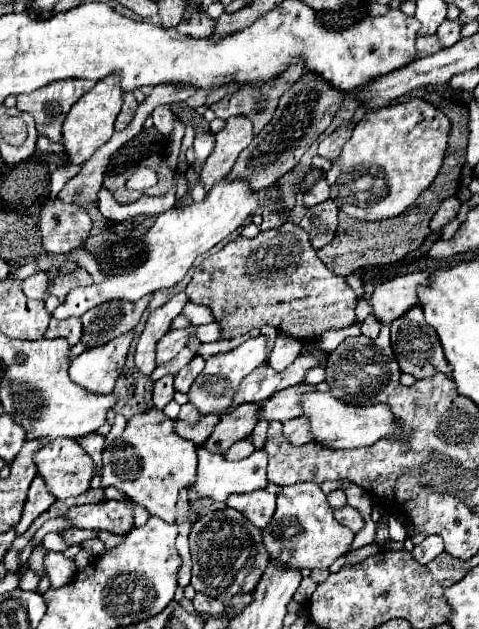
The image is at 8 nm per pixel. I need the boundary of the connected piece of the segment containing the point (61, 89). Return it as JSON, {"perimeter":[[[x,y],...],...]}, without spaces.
{"perimeter":[[[65,79],[49,83],[31,95],[17,95],[17,109],[33,115],[39,135],[49,137],[55,143],[63,143],[63,121],[77,99],[91,91],[95,83],[89,79]]]}

